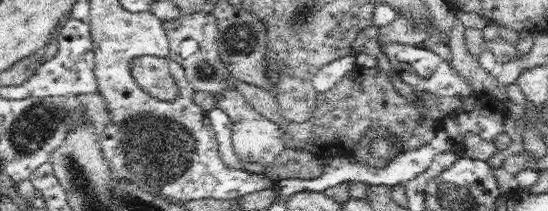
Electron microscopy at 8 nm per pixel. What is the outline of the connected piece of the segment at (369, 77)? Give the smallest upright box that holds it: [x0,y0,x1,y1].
[236,63,424,161]

